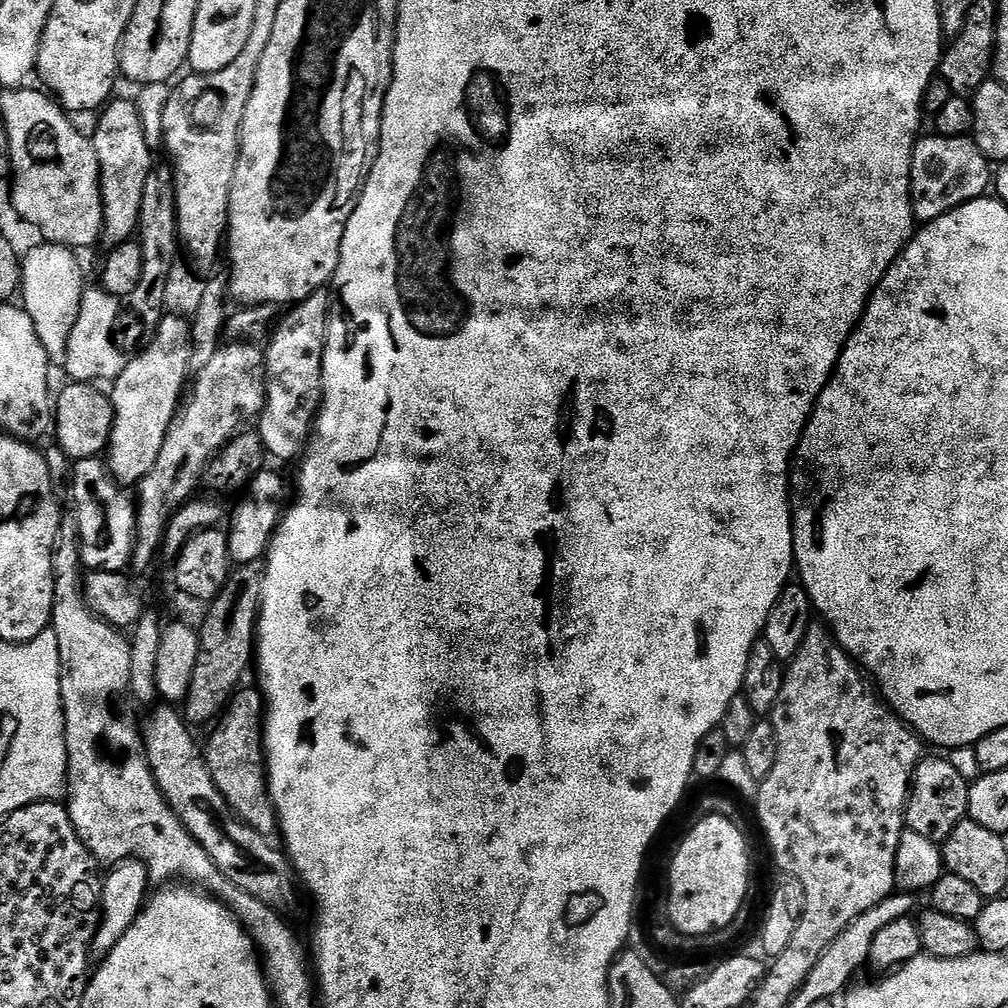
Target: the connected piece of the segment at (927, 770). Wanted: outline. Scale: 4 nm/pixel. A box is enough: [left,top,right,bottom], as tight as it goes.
[905,756,969,844]

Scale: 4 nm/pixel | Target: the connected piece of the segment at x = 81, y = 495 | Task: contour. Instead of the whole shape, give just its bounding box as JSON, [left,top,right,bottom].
[72,457,136,572]

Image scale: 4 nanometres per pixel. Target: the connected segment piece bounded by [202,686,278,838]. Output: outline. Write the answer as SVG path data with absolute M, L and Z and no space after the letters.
M241 687L211 729L212 737L208 745L203 745L202 755L210 770L210 778L214 778L214 786L222 790L222 798L226 798L235 816L258 834L272 838L277 835L278 821L272 795L268 793L268 765L262 735L265 715L264 693L259 687Z

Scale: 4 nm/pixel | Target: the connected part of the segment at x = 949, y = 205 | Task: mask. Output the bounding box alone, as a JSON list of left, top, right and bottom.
[912,136,990,222]

